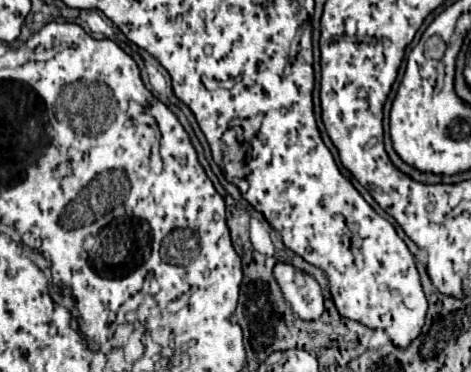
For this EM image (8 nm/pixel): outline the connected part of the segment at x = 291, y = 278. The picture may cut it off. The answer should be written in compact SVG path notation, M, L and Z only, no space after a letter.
M276 264L274 276L282 288L284 300L290 304L294 314L298 314L298 318L312 322L314 318L322 316L322 312L324 312L322 290L318 288L318 282L310 274L298 270L290 264Z

